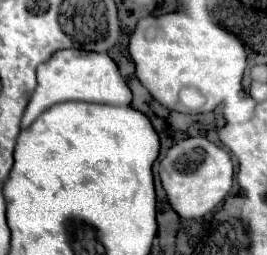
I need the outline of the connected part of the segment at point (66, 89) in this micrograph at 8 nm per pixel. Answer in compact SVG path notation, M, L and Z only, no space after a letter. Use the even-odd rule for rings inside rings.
M81 48L57 50L45 64L37 68L37 90L27 104L21 126L29 128L29 124L33 124L33 120L41 112L51 108L53 104L69 102L69 100L125 106L125 104L131 104L133 92L127 84L127 78L119 72L119 66L107 52L87 52Z

